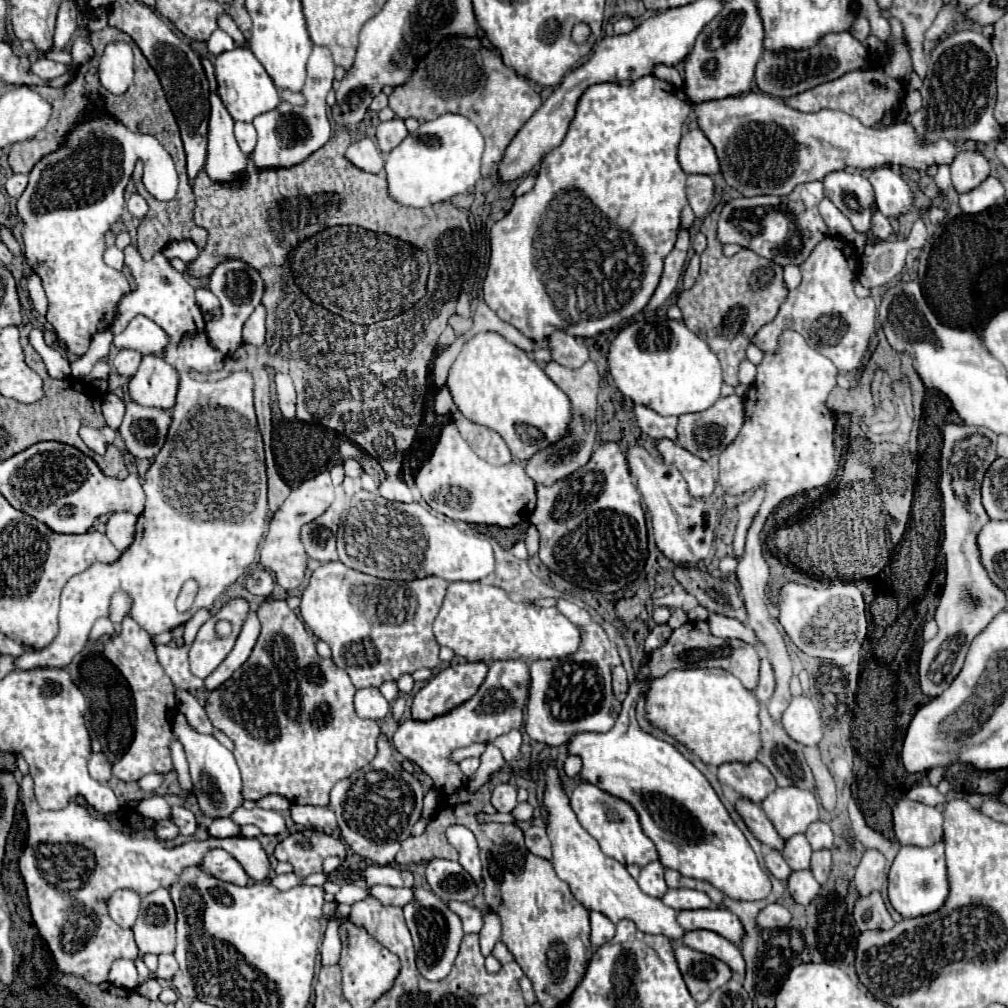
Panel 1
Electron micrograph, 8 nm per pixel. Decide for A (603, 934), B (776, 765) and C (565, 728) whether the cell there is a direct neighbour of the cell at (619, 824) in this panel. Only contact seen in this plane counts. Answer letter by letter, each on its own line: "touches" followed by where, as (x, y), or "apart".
A: apart
B: apart
C: apart

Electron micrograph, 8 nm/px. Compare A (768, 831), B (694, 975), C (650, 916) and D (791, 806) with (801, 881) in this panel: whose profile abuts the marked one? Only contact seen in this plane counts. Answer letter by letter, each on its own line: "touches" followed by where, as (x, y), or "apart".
A: apart
B: apart
C: apart
D: apart

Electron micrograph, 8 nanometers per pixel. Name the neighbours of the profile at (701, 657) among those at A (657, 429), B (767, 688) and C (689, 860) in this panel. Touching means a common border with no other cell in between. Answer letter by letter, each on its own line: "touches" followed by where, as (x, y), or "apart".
A: apart
B: touches (758, 672)
C: touches (653, 652)

